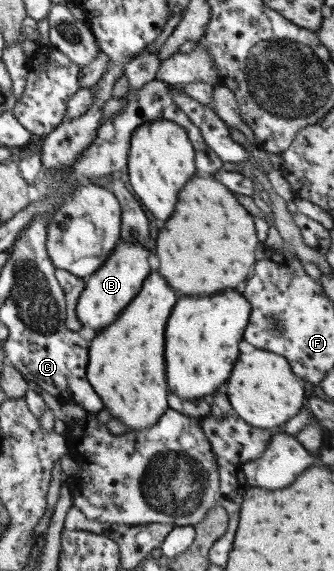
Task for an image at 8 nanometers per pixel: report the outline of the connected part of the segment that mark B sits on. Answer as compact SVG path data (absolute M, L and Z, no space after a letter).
M119 238L108 257L84 279L84 287L80 292L75 312L82 327L89 326L95 333L113 322L114 318L131 302L133 294L141 288L141 282L149 274L147 266L147 250L137 243L127 242Z

